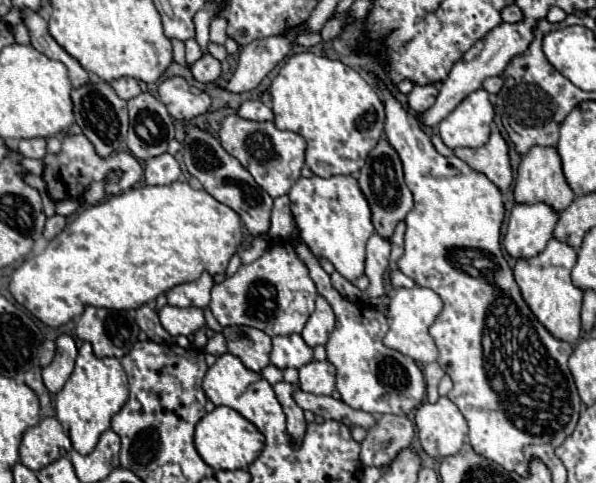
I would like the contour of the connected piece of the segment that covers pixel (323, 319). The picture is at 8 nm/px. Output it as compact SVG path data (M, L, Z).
M317 296L315 310L309 316L309 320L301 332L305 344L309 348L325 346L329 334L333 332L333 326L335 326L335 314L331 312L331 306L327 304L327 300L323 296Z

